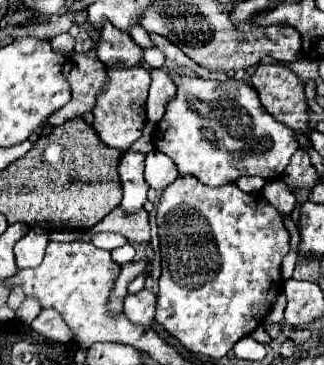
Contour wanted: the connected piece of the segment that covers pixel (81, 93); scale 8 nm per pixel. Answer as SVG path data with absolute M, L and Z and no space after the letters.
M96 50L74 56L74 68L72 68L68 80L72 86L72 100L66 106L62 106L58 112L54 112L50 116L50 120L46 120L46 124L42 128L38 128L38 132L34 132L34 136L30 136L32 142L38 140L38 136L42 134L44 128L60 126L70 118L90 112L90 108L96 102L96 96L100 94L102 82L106 80L106 70L104 70L102 62L98 60Z

